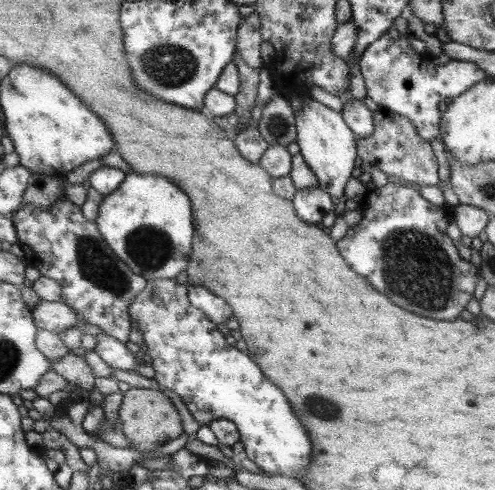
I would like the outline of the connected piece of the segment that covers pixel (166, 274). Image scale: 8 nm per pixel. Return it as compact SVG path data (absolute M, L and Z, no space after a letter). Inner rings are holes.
M128 174L122 188L105 197L97 218L100 230L114 252L134 274L147 280L175 279L190 264L194 232L188 196L160 176Z

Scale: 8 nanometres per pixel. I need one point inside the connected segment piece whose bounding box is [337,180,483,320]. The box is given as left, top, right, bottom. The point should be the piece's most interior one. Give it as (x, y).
(400, 243)

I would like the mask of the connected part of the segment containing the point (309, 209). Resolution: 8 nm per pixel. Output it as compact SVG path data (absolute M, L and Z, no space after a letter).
M319 187L298 190L293 201L299 217L310 224L320 223L334 208L332 196Z

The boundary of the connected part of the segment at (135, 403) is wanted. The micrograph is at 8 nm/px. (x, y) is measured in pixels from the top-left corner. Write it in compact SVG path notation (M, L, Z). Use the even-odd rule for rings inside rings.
M131 388L124 394L120 408L122 428L138 452L150 452L182 434L182 422L174 403L160 390Z

